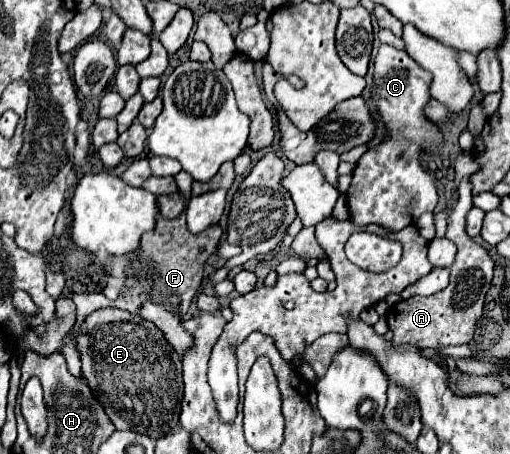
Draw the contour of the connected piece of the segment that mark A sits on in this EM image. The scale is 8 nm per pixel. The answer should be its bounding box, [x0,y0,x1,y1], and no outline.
[387,177,493,349]

